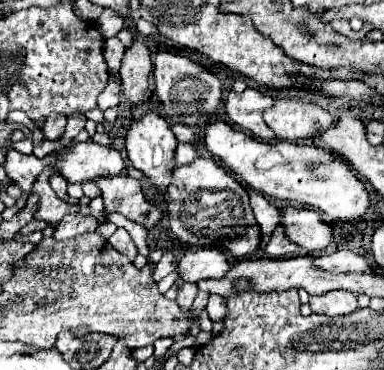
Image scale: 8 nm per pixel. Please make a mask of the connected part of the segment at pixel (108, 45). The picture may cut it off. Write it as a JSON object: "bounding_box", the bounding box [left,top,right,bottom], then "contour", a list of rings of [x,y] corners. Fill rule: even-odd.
{"bounding_box":[105,38,125,76],"contour":[[[109,38],[105,40],[105,60],[107,60],[107,68],[111,74],[117,76],[119,72],[119,64],[121,64],[121,56],[123,56],[125,46],[121,44],[119,38]]]}

